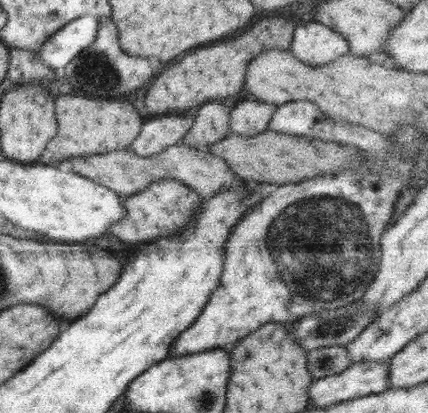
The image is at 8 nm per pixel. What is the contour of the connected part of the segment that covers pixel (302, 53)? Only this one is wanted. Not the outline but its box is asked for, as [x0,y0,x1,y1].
[289,19,348,67]

